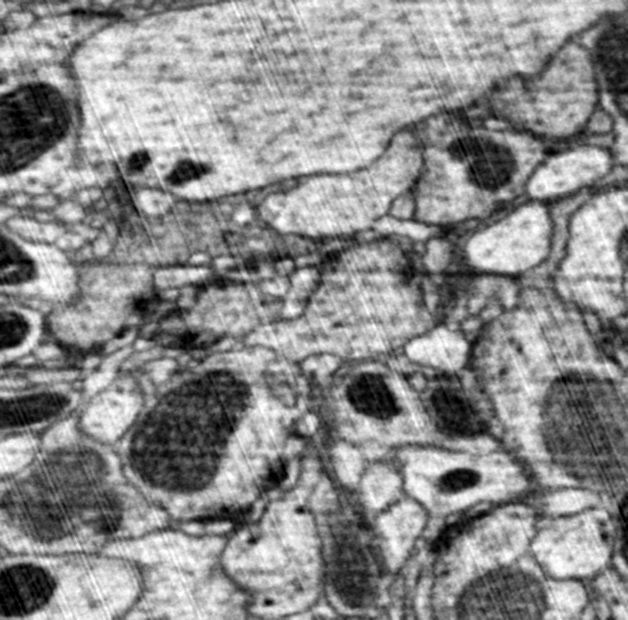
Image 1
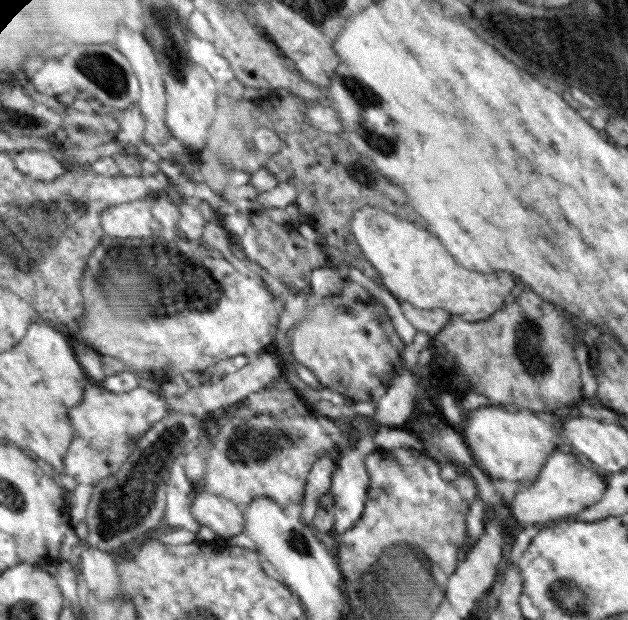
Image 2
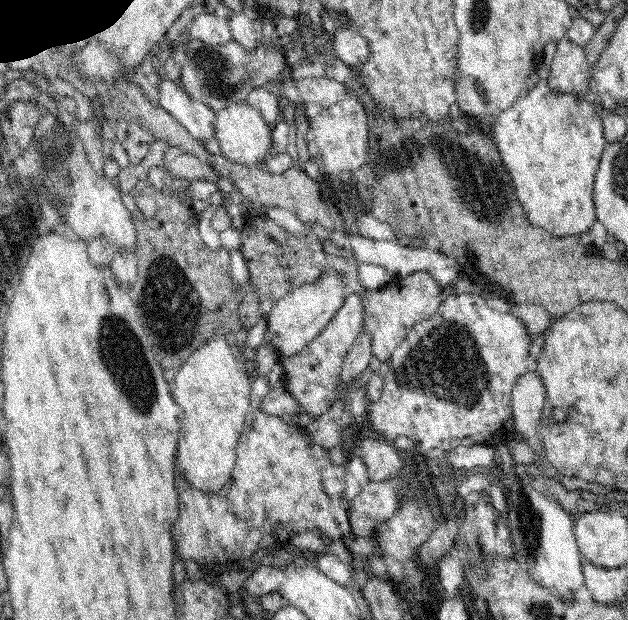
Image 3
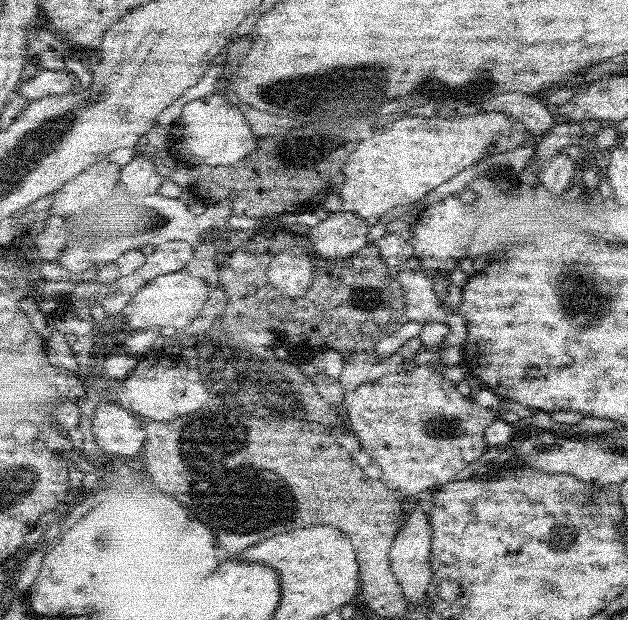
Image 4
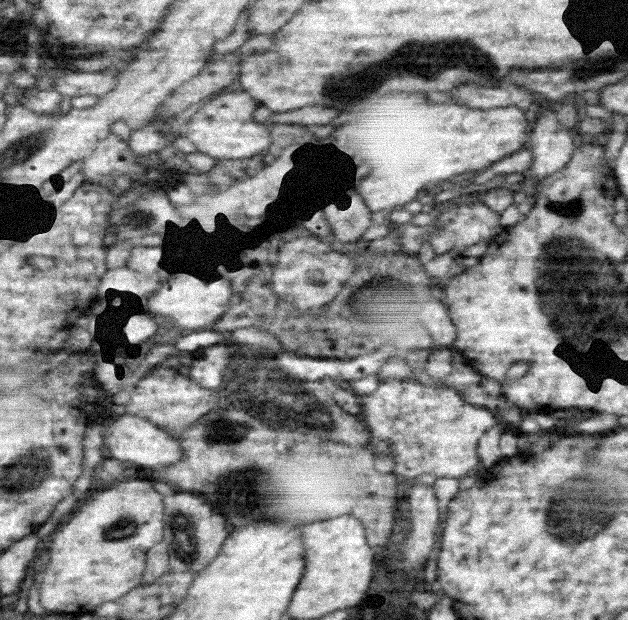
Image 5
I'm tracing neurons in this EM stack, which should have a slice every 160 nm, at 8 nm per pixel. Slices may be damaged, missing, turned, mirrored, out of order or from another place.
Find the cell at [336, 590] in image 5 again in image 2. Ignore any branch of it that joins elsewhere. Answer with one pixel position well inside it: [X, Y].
[37, 380]

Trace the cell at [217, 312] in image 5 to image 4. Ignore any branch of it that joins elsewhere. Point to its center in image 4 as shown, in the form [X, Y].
[173, 300]

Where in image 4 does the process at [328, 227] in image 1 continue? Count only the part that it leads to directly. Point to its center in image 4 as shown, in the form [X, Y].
[398, 164]

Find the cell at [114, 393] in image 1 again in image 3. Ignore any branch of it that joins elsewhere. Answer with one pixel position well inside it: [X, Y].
[337, 137]

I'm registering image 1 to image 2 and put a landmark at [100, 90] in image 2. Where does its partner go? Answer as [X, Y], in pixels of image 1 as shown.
[9, 345]

